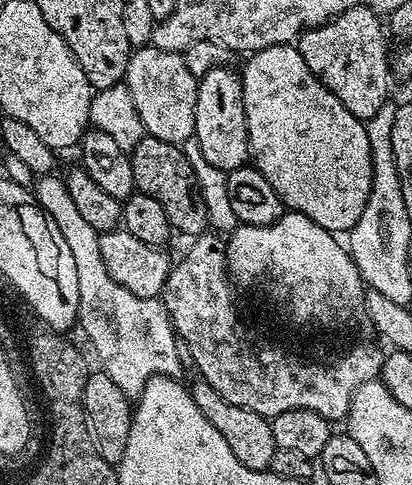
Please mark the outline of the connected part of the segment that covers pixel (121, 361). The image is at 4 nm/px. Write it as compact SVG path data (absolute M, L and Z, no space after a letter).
M56 174L41 175L36 180L34 195L37 204L48 213L50 218L54 218L58 230L62 230L62 238L66 238L66 246L70 246L70 254L74 254L74 270L78 270L78 326L92 340L102 360L102 370L110 374L110 378L113 378L129 397L137 397L144 388L145 382L153 376L163 375L174 378L180 374L178 373L180 348L173 323L161 299L154 296L150 299L140 299L135 292L126 290L120 283L110 278L110 272L106 270L106 262L102 262L102 250L98 250L100 233L82 218L67 192L65 181L57 176Z

